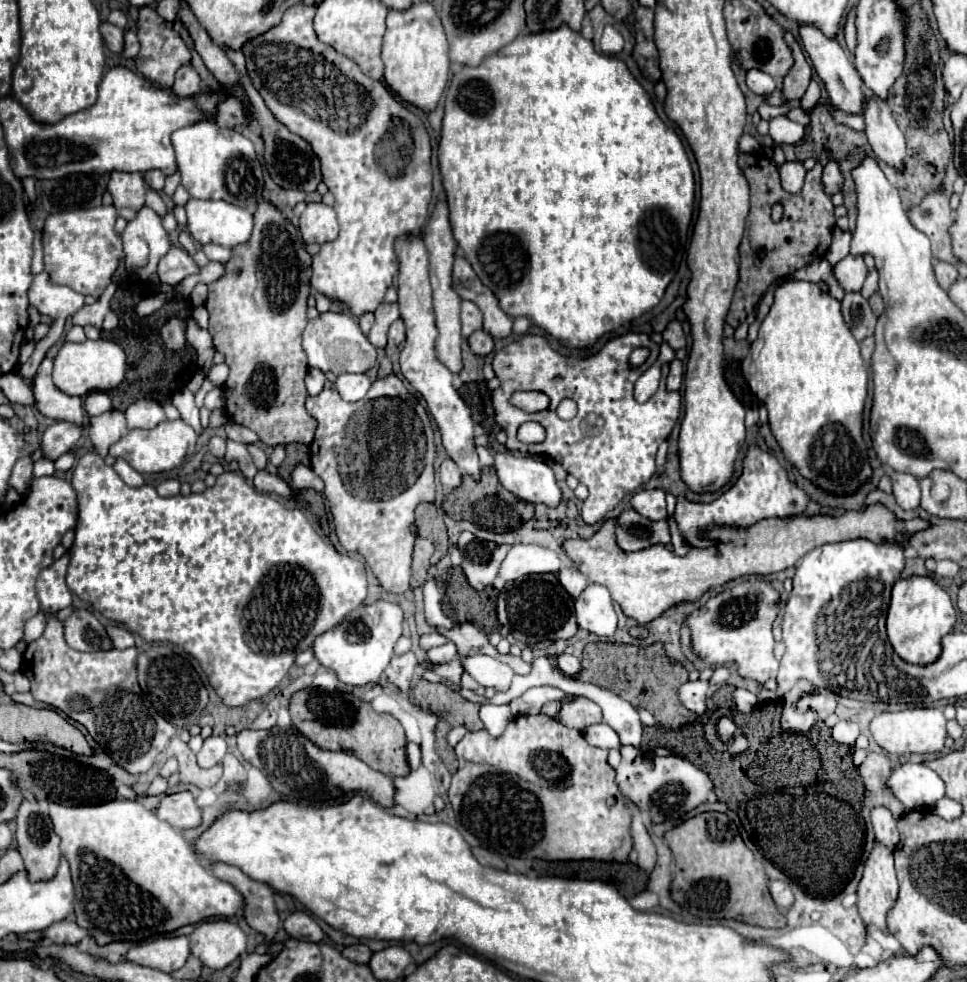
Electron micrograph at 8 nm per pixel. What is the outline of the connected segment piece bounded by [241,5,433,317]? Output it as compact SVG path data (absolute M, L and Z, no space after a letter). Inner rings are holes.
M293 5L285 11L279 25L247 41L241 51L247 59L245 67L249 79L275 119L287 125L291 133L299 133L299 137L315 149L315 155L321 161L323 183L335 197L339 237L331 243L323 243L321 251L313 257L311 287L317 293L343 303L355 317L361 317L363 313L373 313L383 303L385 291L399 271L395 241L405 235L421 235L421 229L429 219L433 193L431 143L423 119L415 111L409 111L399 103L381 81L367 77L355 61L339 55L333 47L317 39L313 17L315 5Z

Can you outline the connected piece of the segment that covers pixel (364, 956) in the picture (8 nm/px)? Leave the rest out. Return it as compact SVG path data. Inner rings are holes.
M357 943L357 945L349 945L341 951L347 959L355 961L355 963L367 963L371 959L371 949L363 943Z

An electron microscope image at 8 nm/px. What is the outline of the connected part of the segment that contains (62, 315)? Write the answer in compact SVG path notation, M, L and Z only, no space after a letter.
M39 273L33 279L33 285L29 289L29 303L33 307L37 307L37 311L41 315L49 315L53 317L53 325L51 331L47 333L47 337L43 337L37 347L35 353L29 357L27 363L21 363L17 367L17 375L23 377L27 381L27 385L33 385L33 377L35 371L39 367L39 363L45 359L45 353L51 345L55 345L61 335L63 335L63 325L65 319L73 313L77 313L83 307L83 295L71 291L65 285L55 285L47 273Z

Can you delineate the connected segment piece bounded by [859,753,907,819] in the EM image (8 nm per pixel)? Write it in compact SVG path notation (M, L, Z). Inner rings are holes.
M869 753L867 759L859 765L859 773L863 777L865 787L875 793L873 805L889 807L897 819L907 813L907 809L885 787L885 779L891 773L891 759L885 753Z

